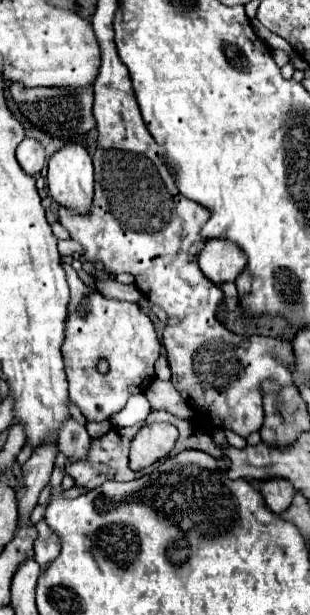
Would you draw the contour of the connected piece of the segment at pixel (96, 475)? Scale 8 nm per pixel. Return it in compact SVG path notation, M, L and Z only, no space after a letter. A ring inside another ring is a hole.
M140 425L124 427L124 429L112 427L110 433L106 433L104 437L92 441L92 449L86 455L86 459L82 459L82 461L66 461L66 473L70 477L74 477L76 485L84 485L88 489L94 489L94 487L102 485L104 481L110 481L110 479L114 479L114 481L136 479L136 473L128 465L128 451L130 451L130 443L132 443L138 429L140 429Z

